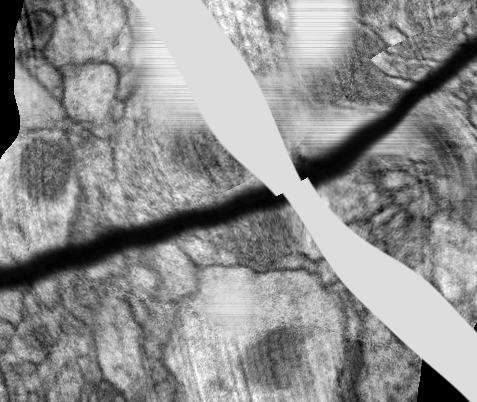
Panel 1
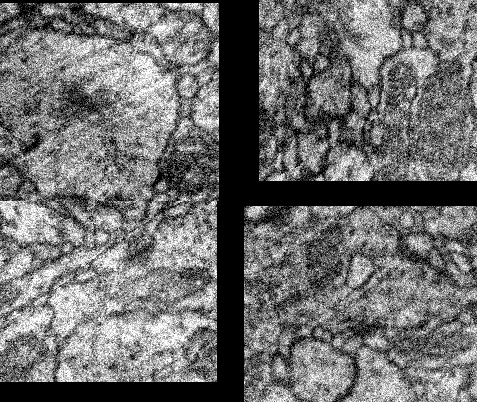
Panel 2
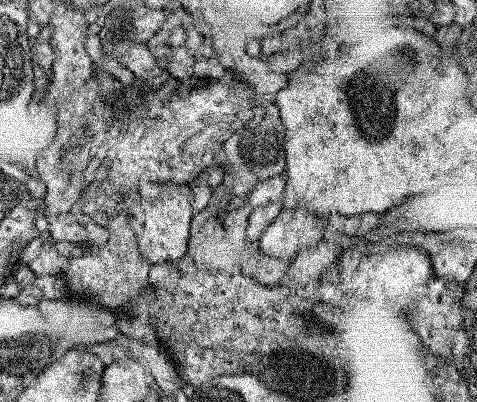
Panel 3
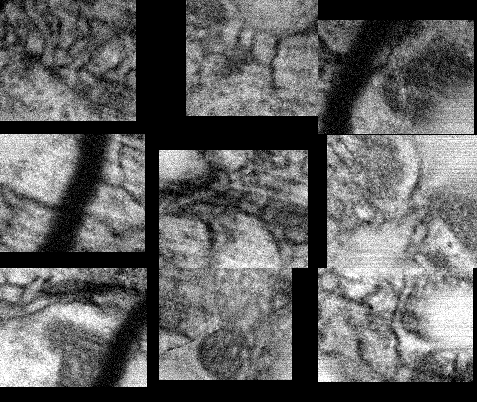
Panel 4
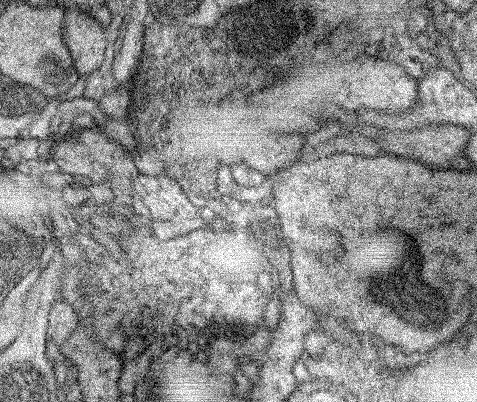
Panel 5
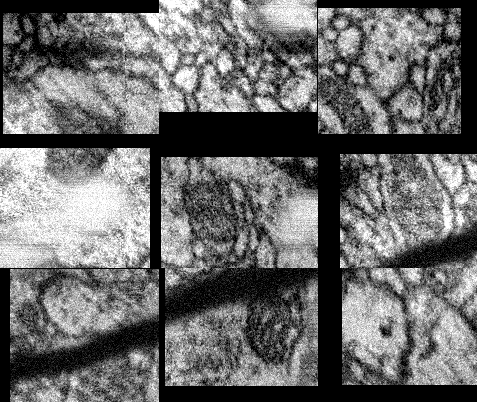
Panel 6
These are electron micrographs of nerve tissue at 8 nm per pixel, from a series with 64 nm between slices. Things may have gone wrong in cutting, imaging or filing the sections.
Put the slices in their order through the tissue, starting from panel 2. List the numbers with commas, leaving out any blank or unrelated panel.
2, 1, 6, 4, 3, 5

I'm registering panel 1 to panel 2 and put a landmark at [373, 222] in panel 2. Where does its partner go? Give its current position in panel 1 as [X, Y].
[291, 70]

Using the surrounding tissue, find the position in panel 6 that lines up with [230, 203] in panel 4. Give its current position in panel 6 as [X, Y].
[435, 292]

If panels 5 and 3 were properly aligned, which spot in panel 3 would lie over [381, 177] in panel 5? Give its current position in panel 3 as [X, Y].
[372, 192]

